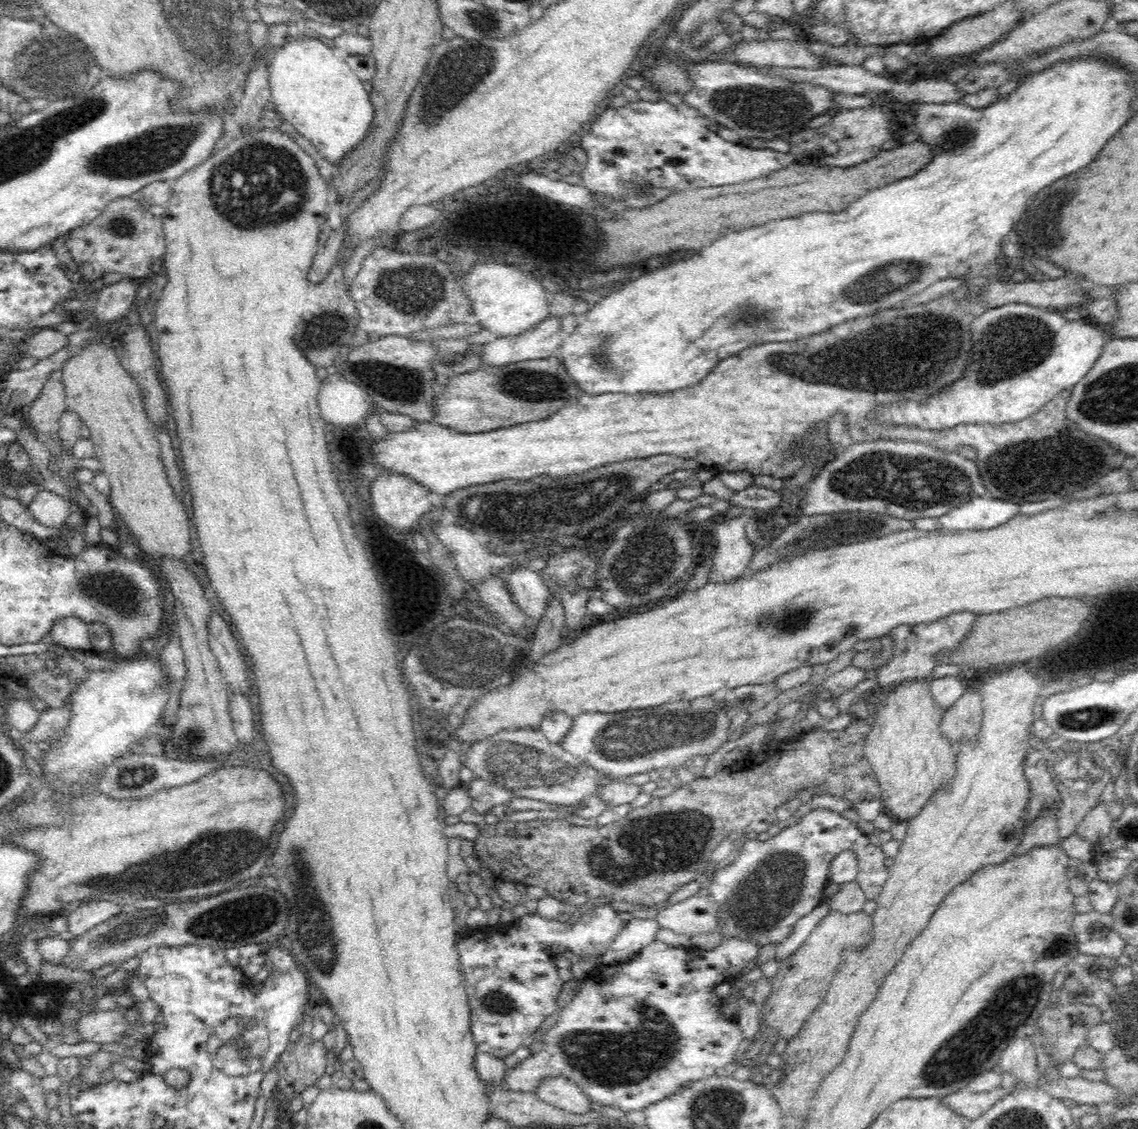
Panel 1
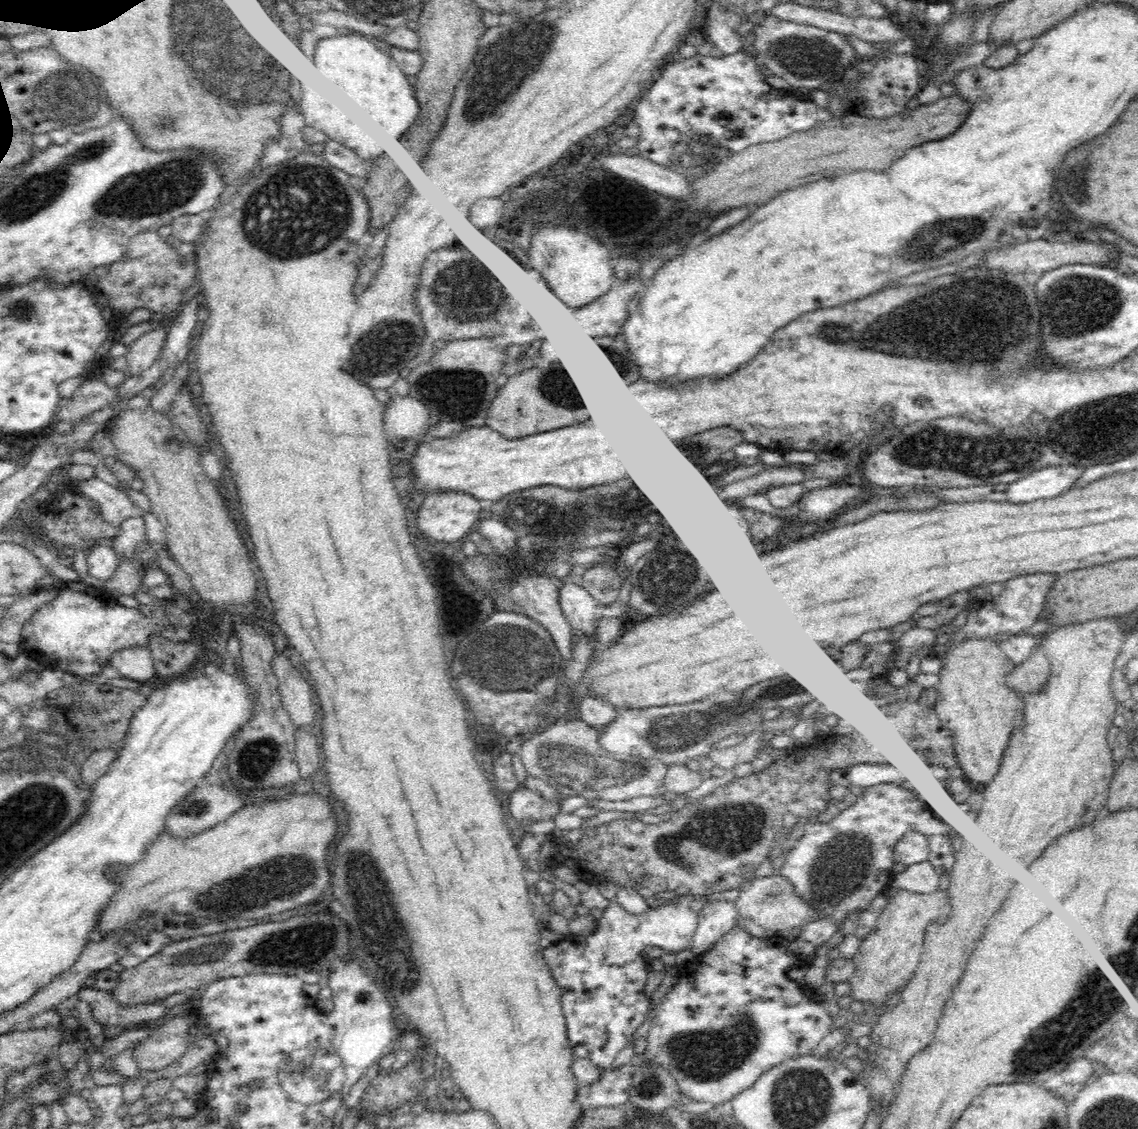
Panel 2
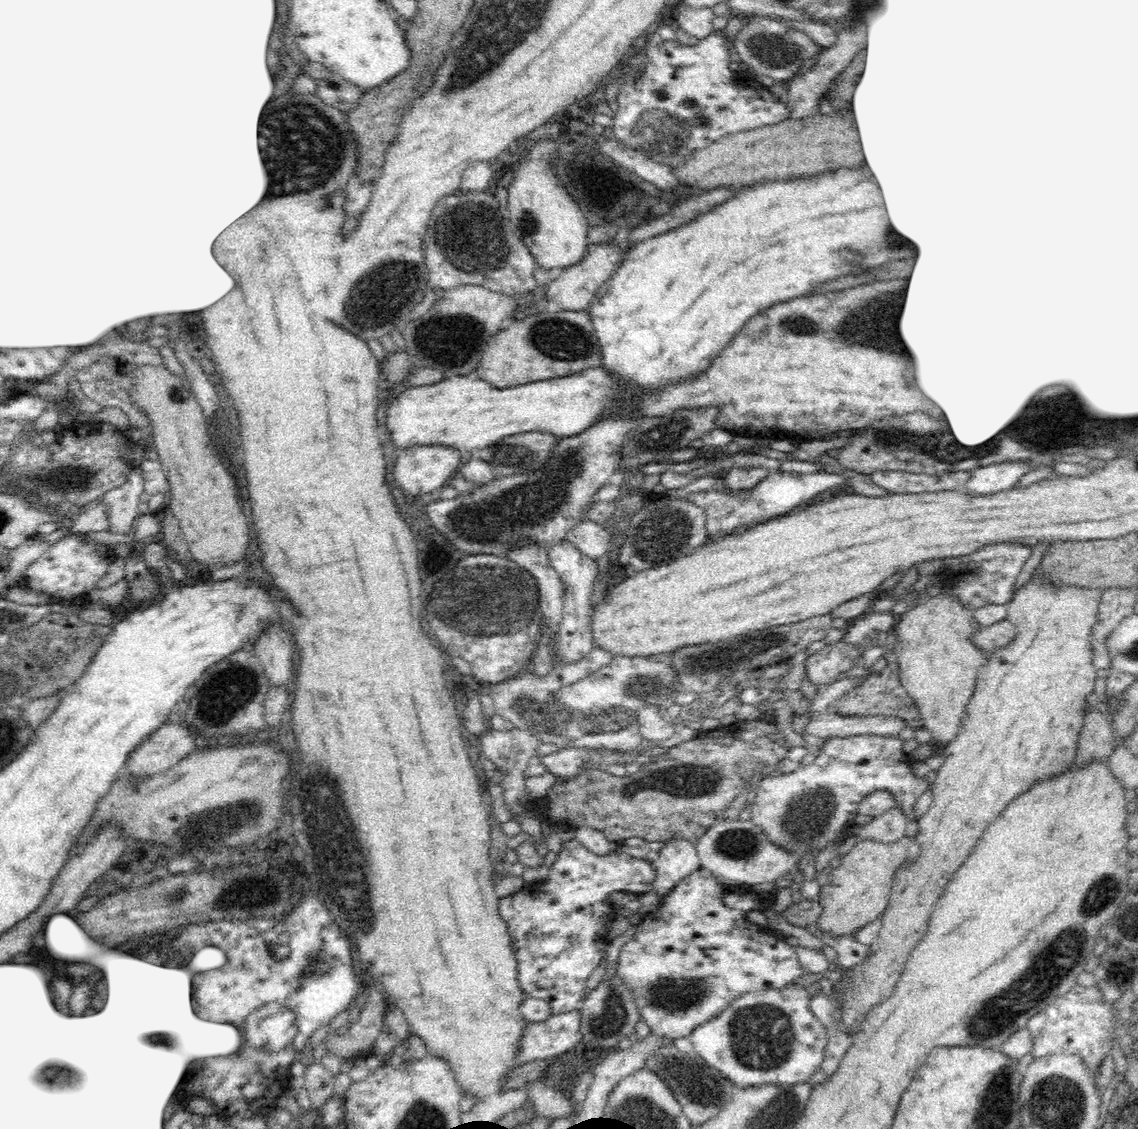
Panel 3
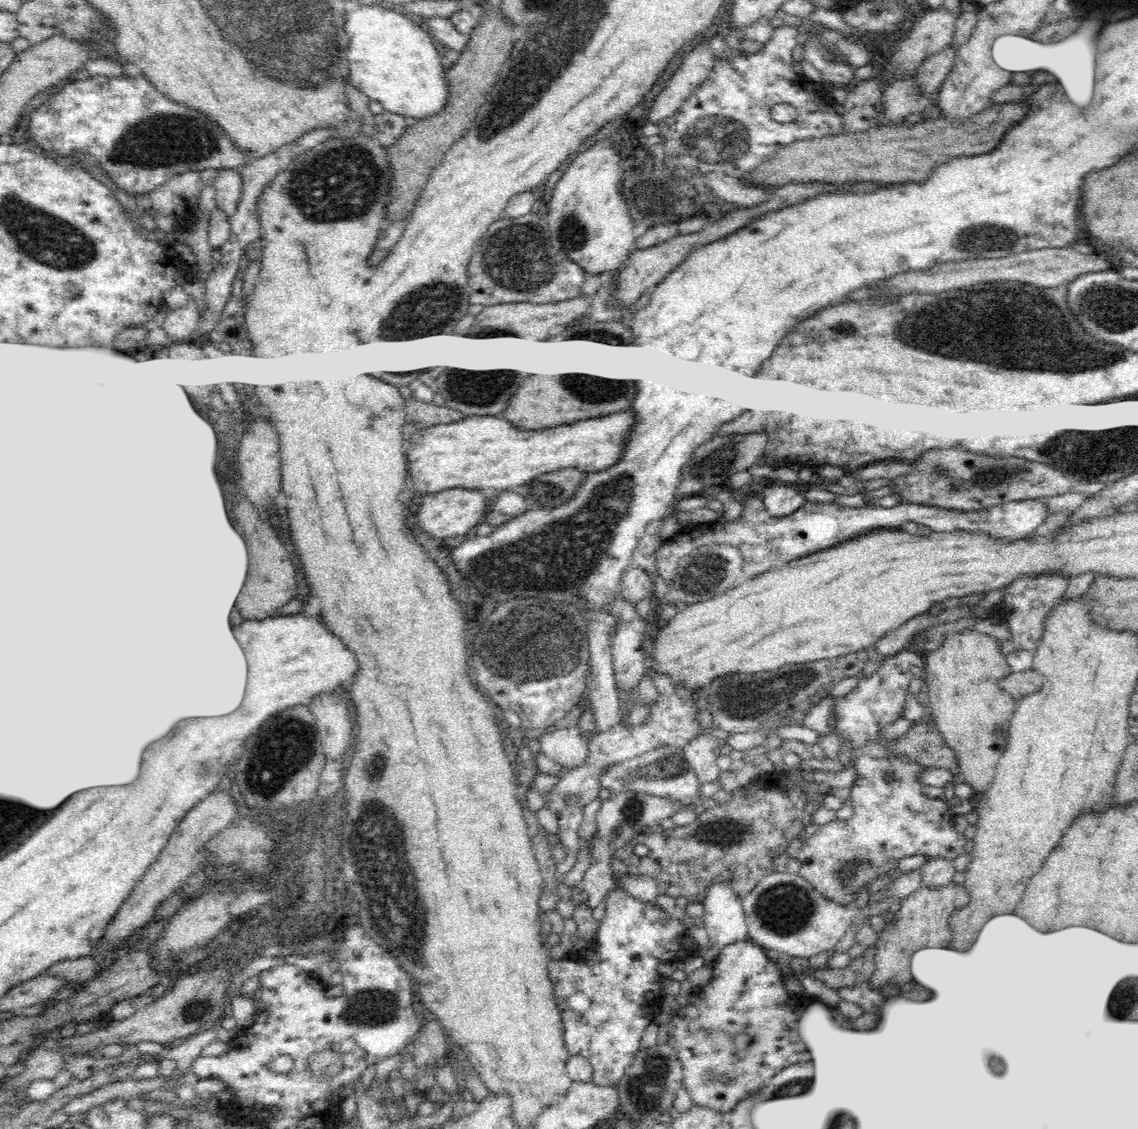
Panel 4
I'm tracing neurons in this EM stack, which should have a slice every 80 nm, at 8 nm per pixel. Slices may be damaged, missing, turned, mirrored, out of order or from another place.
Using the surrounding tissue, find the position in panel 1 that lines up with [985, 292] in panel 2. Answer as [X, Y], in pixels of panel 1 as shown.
[932, 327]

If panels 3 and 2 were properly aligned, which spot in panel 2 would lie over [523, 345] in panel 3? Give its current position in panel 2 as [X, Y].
[527, 395]

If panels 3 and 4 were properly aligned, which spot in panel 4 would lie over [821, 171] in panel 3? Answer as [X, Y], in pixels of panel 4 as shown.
[878, 179]

